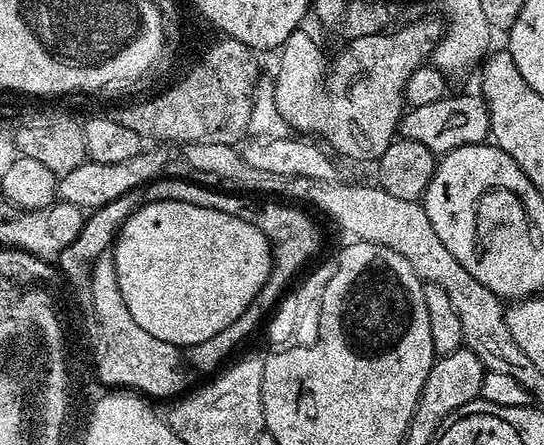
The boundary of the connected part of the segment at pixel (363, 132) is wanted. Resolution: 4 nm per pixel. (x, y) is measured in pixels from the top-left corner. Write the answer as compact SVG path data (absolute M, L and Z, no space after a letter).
M426 18L410 26L400 27L395 34L390 33L349 39L345 43L347 46L335 56L326 74L325 52L314 43L313 36L306 28L294 30L280 48L282 59L278 62L278 75L274 78L274 106L279 116L294 129L291 131L302 136L319 134L323 138L321 141L331 151L339 150L344 157L355 158L358 162L377 163L378 158L384 156L384 148L394 143L402 115L407 109L408 76L412 76L412 72L416 72L416 68L424 65L433 55L434 47L440 39L440 22L439 19L437 22L434 18Z

